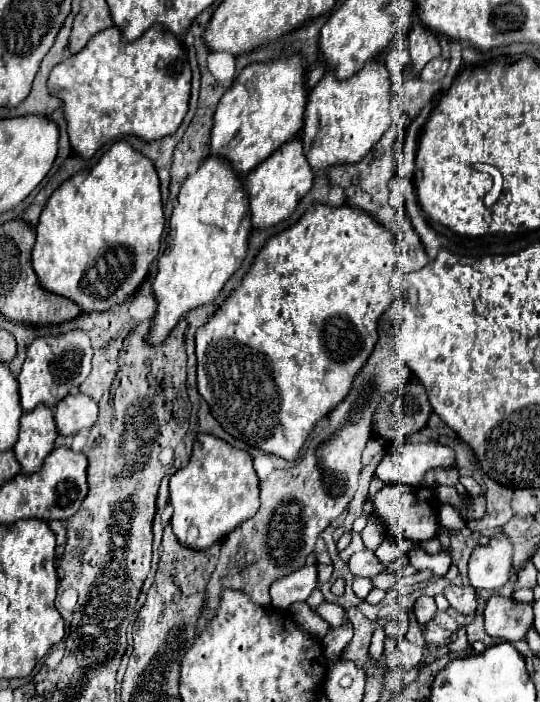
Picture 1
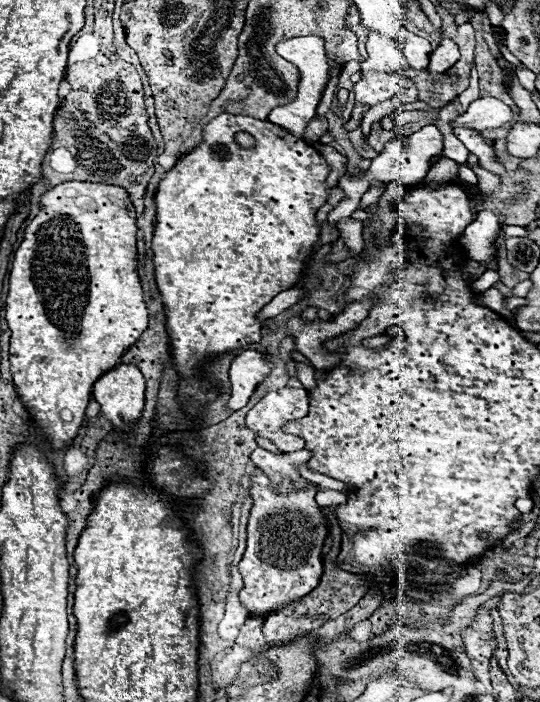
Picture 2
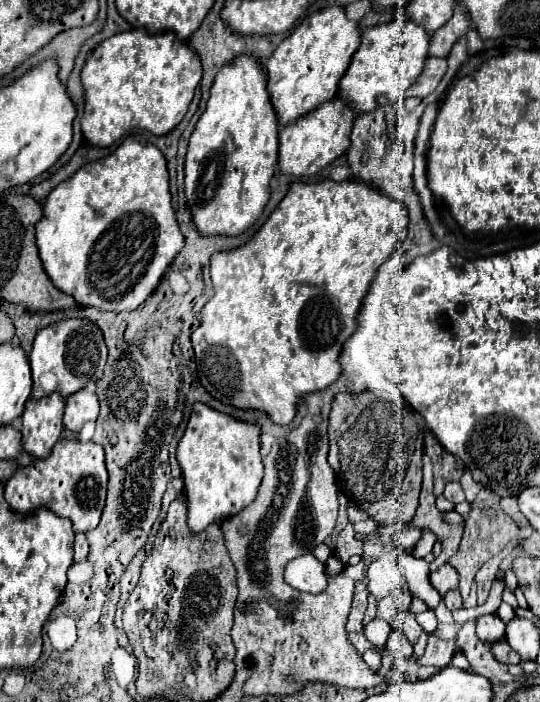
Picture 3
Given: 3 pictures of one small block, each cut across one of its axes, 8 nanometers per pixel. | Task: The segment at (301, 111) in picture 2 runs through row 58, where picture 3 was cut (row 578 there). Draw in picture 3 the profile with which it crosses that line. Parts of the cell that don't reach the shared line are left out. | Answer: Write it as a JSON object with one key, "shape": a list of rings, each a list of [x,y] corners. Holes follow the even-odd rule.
{"shape":[[[304,554],[288,562],[284,572],[286,582],[294,588],[310,594],[320,594],[326,590],[326,570],[324,564],[318,562],[312,554]]]}

